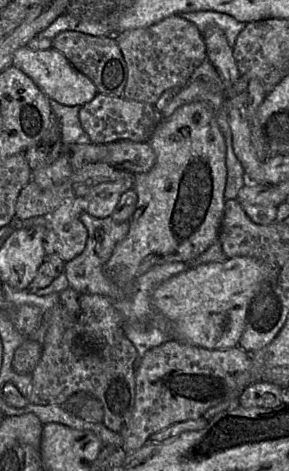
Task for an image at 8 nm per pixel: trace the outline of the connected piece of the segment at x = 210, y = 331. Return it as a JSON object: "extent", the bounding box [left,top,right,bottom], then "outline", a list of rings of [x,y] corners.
{"extent":[152,257,264,349],"outline":[[[251,257],[200,264],[158,285],[152,304],[171,322],[175,339],[207,349],[236,347],[245,329],[248,307],[264,277],[263,265]]]}

